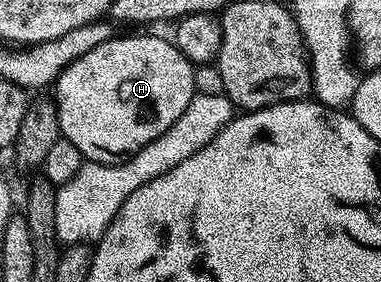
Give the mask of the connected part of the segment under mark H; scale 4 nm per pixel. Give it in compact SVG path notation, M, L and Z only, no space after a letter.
M124 33L124 36L107 39L102 45L90 49L86 57L78 57L57 76L54 98L58 109L60 134L69 139L90 163L119 163L138 153L142 145L150 145L154 137L162 137L186 105L198 94L194 65L176 48L171 38L159 39L152 33Z

